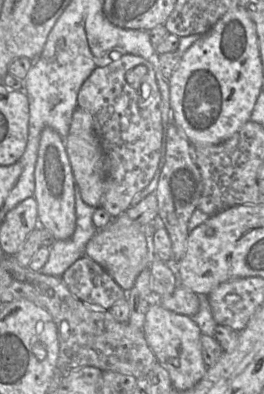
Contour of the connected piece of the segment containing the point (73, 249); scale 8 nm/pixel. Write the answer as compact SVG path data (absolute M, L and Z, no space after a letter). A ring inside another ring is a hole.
M76 187L75 211L76 229L73 236L65 240L55 240L50 247L48 261L40 270L45 275L61 277L64 272L85 254L87 243L97 233L92 215L95 208L86 204Z

